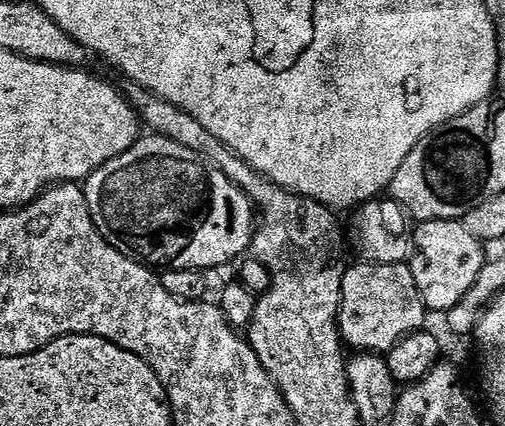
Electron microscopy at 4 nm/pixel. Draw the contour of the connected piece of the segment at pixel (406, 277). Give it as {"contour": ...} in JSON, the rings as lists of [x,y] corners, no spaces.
{"contour":[[[364,261],[356,262],[356,267],[353,265],[348,266],[344,273],[344,283],[343,283],[343,292],[340,297],[340,309],[339,309],[339,334],[346,346],[348,348],[354,349],[359,353],[386,353],[394,347],[395,343],[398,339],[403,339],[409,333],[413,333],[414,331],[420,330],[424,326],[423,323],[429,318],[429,312],[427,306],[423,304],[423,298],[421,297],[421,293],[417,289],[417,281],[413,281],[413,273],[411,272],[410,266],[406,262],[401,263],[391,263],[391,264],[379,264],[379,263],[368,263]]]}

